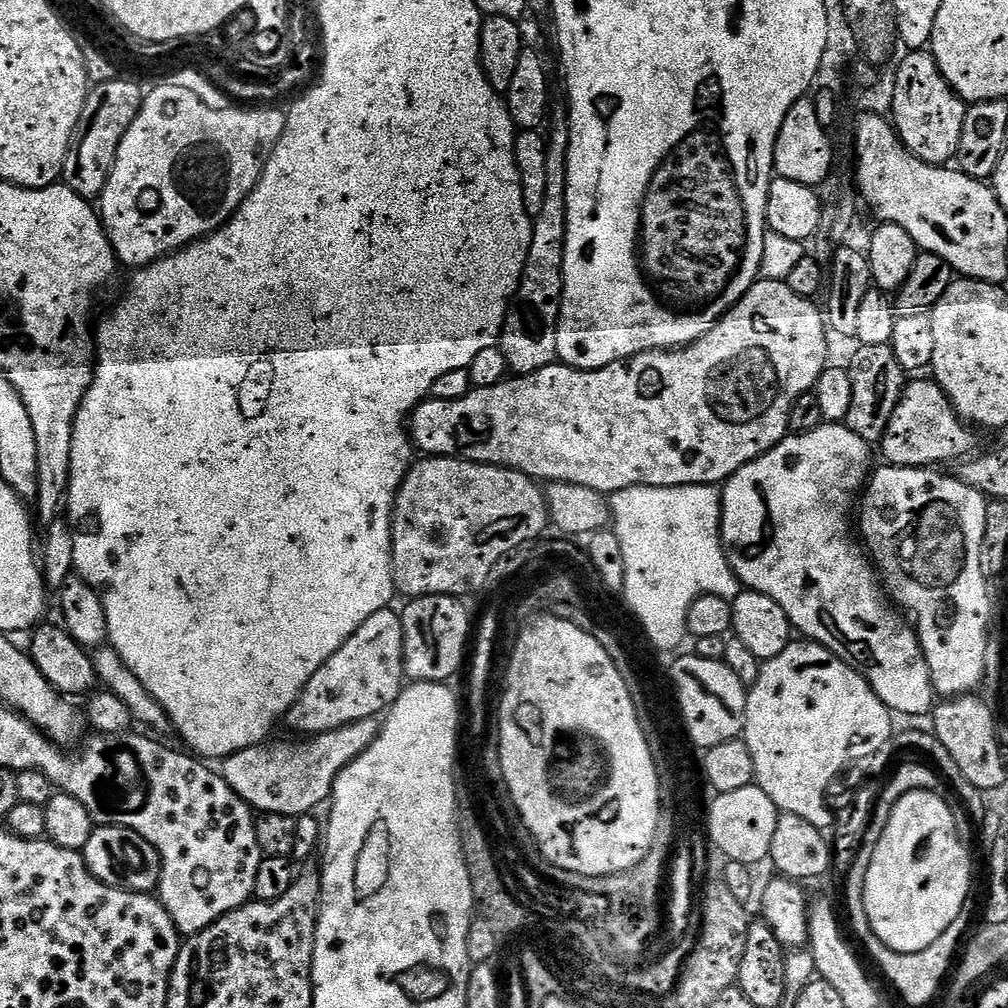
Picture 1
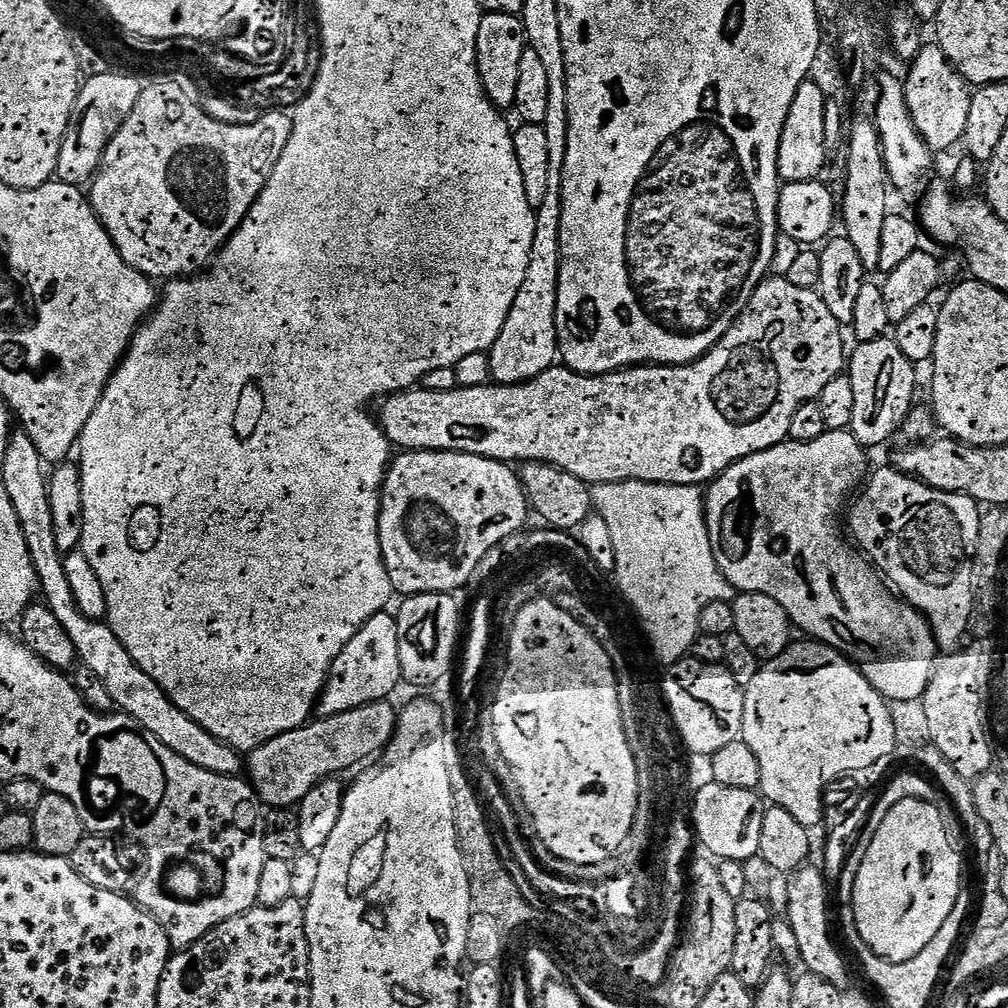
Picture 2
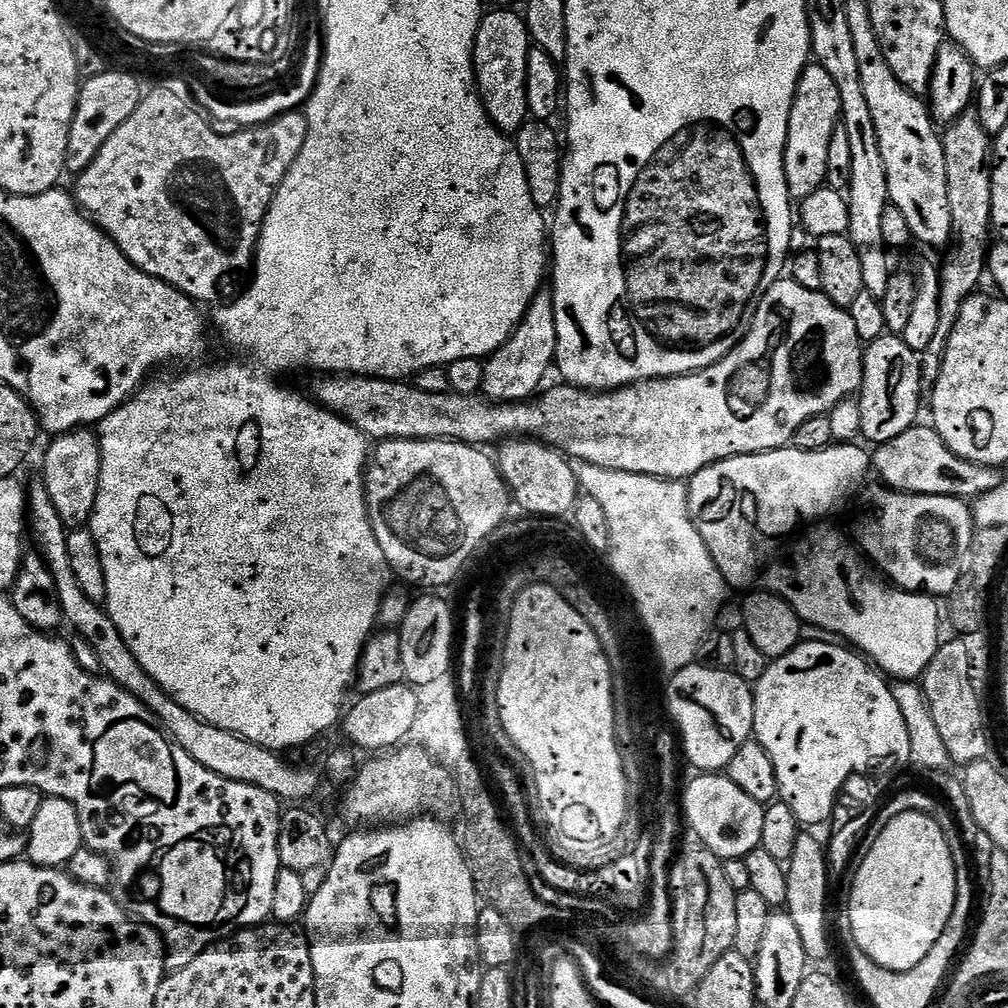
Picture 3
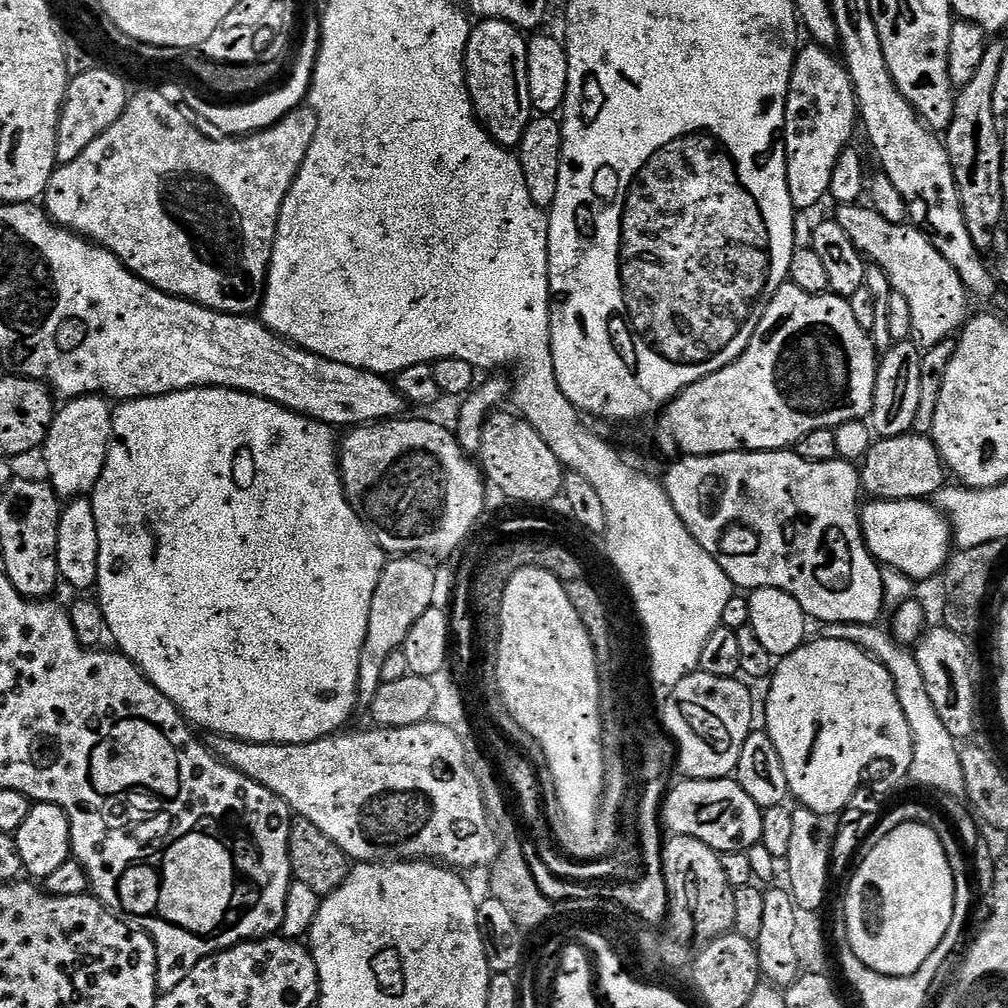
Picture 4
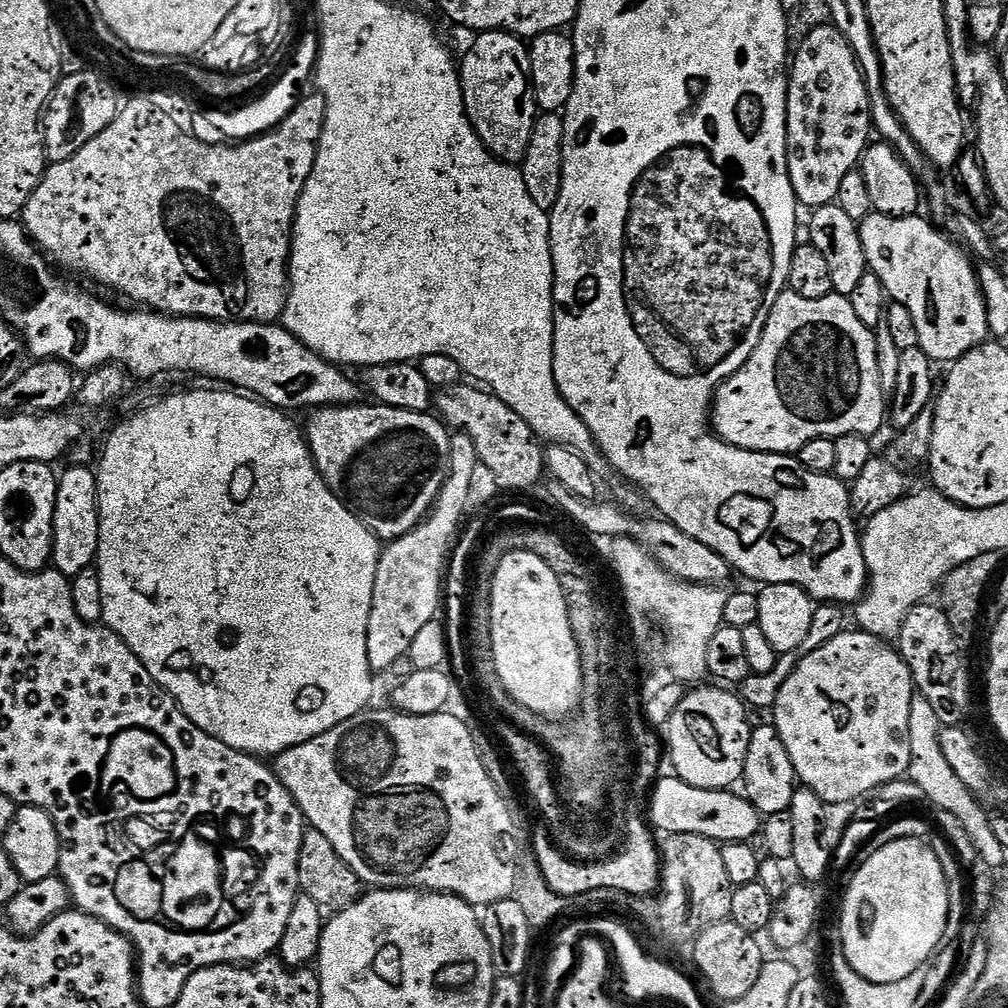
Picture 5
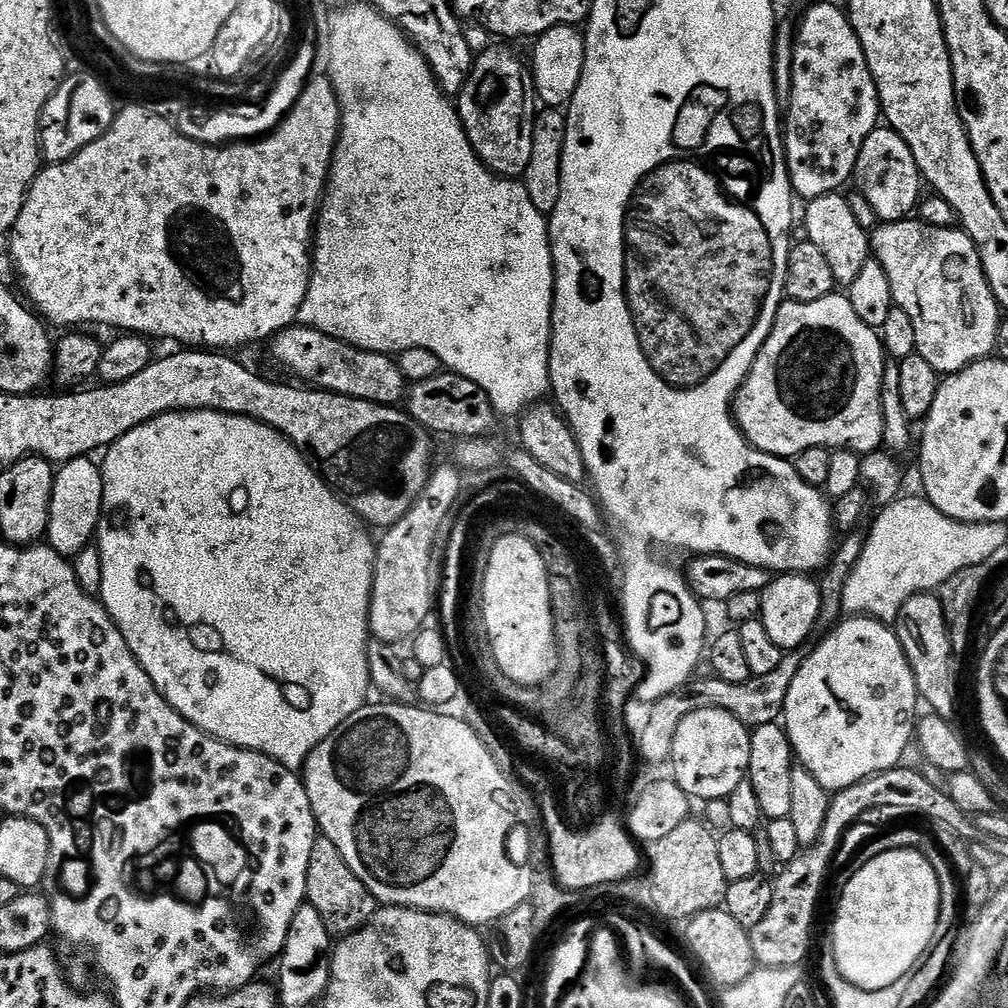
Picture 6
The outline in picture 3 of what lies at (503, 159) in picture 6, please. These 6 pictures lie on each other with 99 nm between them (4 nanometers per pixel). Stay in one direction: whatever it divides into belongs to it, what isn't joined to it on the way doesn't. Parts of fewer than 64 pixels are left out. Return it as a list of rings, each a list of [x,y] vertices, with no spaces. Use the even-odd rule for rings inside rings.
[[[488,12],[480,18],[478,34],[472,51],[472,65],[476,71],[476,89],[492,125],[499,132],[515,134],[529,119],[526,102],[526,62],[530,37],[524,17],[517,12]]]

